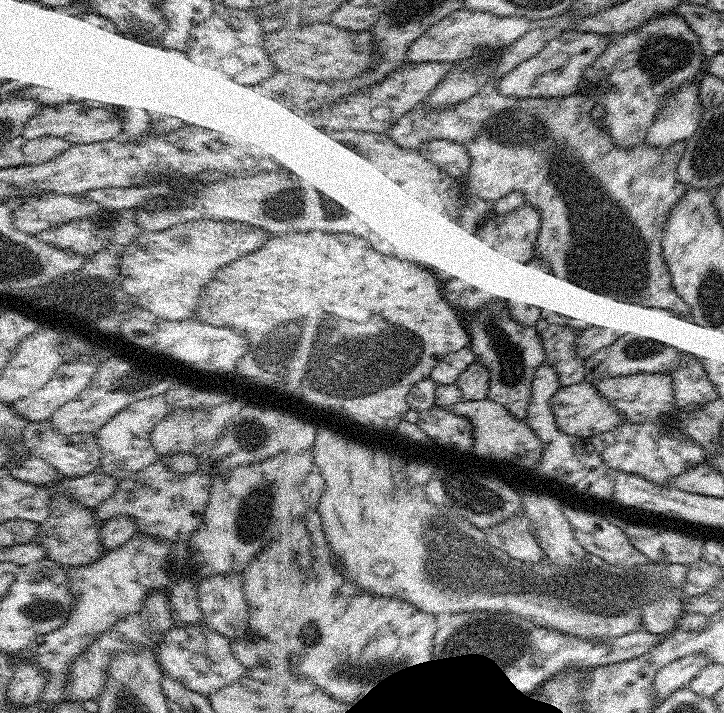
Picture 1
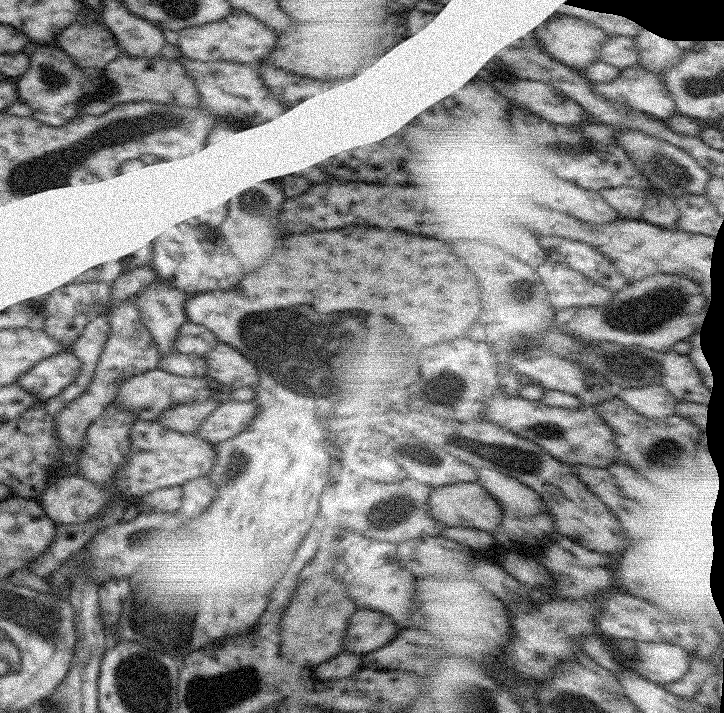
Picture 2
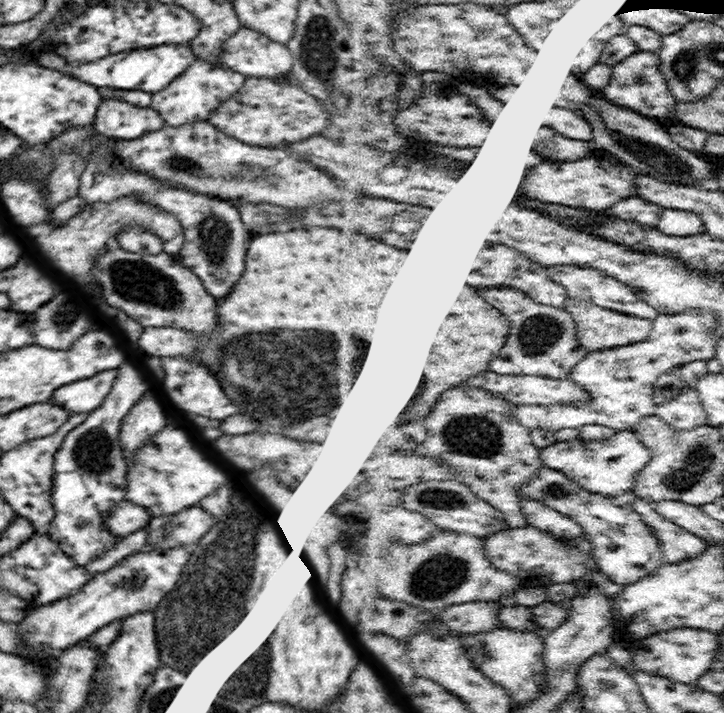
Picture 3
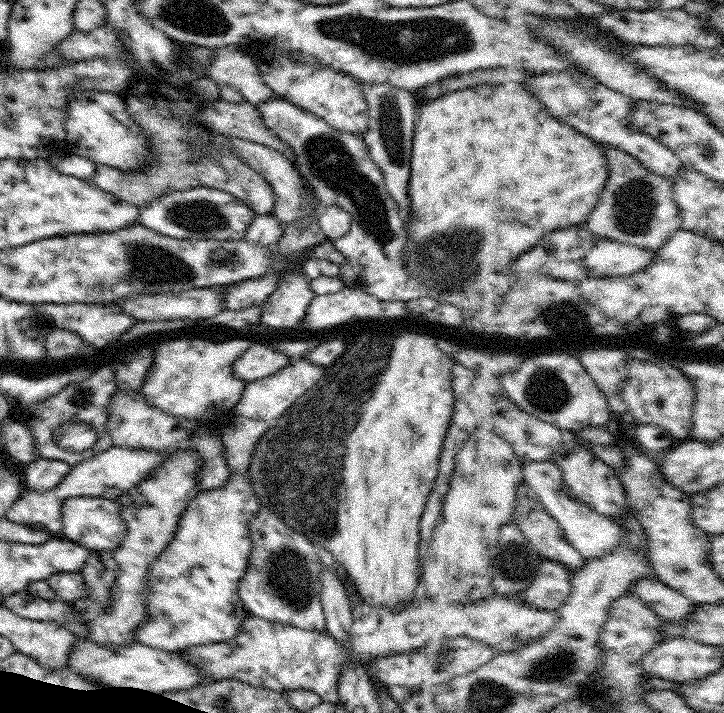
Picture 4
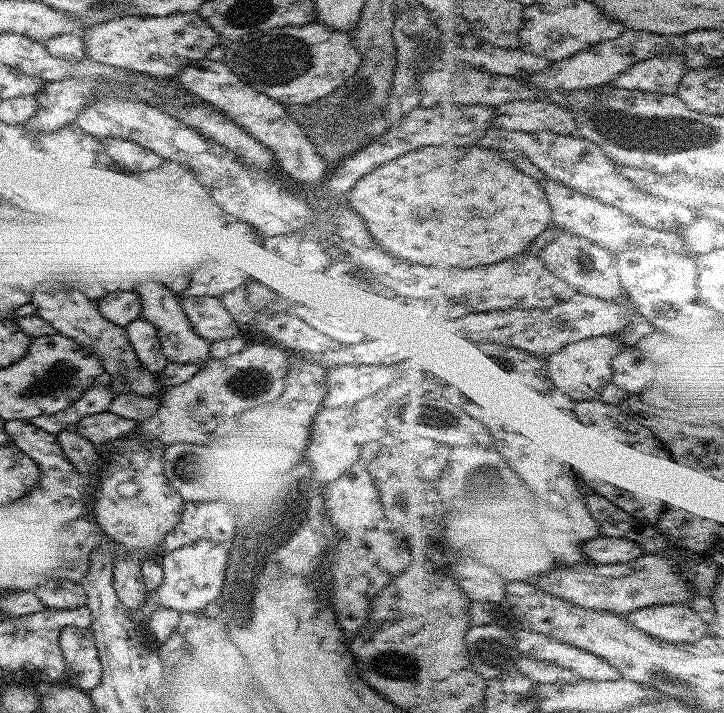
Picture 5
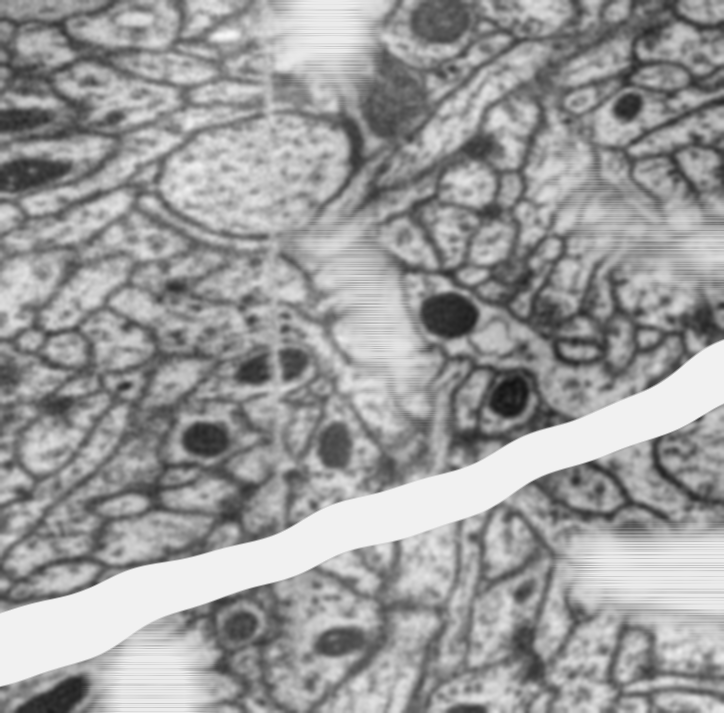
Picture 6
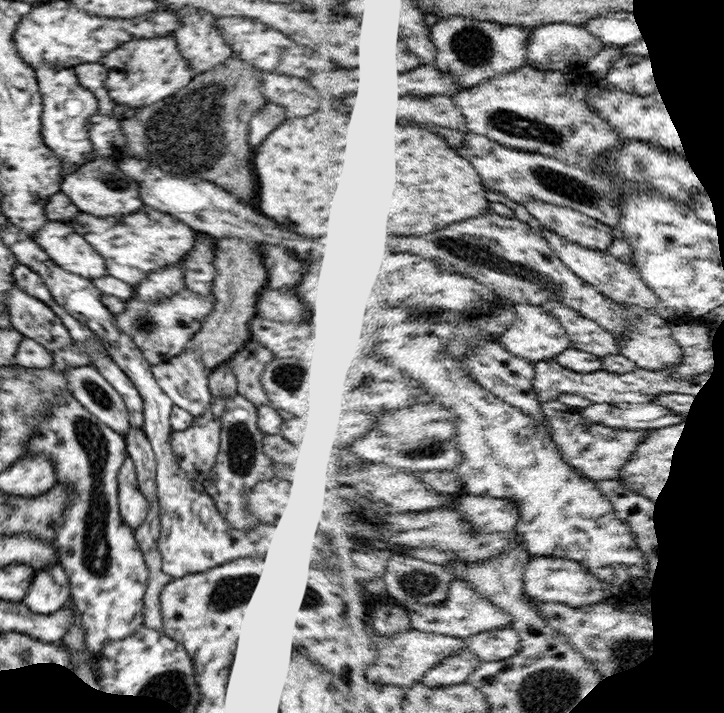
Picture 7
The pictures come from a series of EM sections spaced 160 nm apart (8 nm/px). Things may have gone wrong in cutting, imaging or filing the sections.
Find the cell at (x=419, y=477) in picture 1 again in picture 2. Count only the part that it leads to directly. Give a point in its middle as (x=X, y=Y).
(x=198, y=495)

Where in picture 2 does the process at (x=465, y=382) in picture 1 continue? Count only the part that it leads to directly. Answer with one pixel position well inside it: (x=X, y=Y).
(x=161, y=305)

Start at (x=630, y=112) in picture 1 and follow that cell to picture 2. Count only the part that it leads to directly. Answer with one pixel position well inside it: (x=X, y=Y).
(x=54, y=88)

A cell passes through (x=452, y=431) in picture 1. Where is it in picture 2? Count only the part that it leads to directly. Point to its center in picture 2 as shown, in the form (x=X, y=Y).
(x=185, y=418)

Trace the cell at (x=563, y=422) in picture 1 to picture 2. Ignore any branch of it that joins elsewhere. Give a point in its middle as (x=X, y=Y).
(x=55, y=374)

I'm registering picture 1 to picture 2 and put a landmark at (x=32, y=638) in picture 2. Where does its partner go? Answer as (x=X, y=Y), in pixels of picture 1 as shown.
(x=634, y=613)

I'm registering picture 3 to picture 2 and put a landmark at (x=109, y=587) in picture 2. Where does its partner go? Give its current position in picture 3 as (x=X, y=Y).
(x=131, y=614)

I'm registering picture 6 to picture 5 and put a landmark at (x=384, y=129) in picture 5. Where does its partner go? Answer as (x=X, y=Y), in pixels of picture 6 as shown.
(x=332, y=98)

